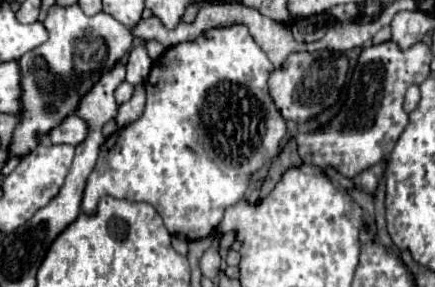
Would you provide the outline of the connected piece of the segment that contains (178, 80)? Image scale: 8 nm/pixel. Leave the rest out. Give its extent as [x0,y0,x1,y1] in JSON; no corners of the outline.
[81,25,287,241]

